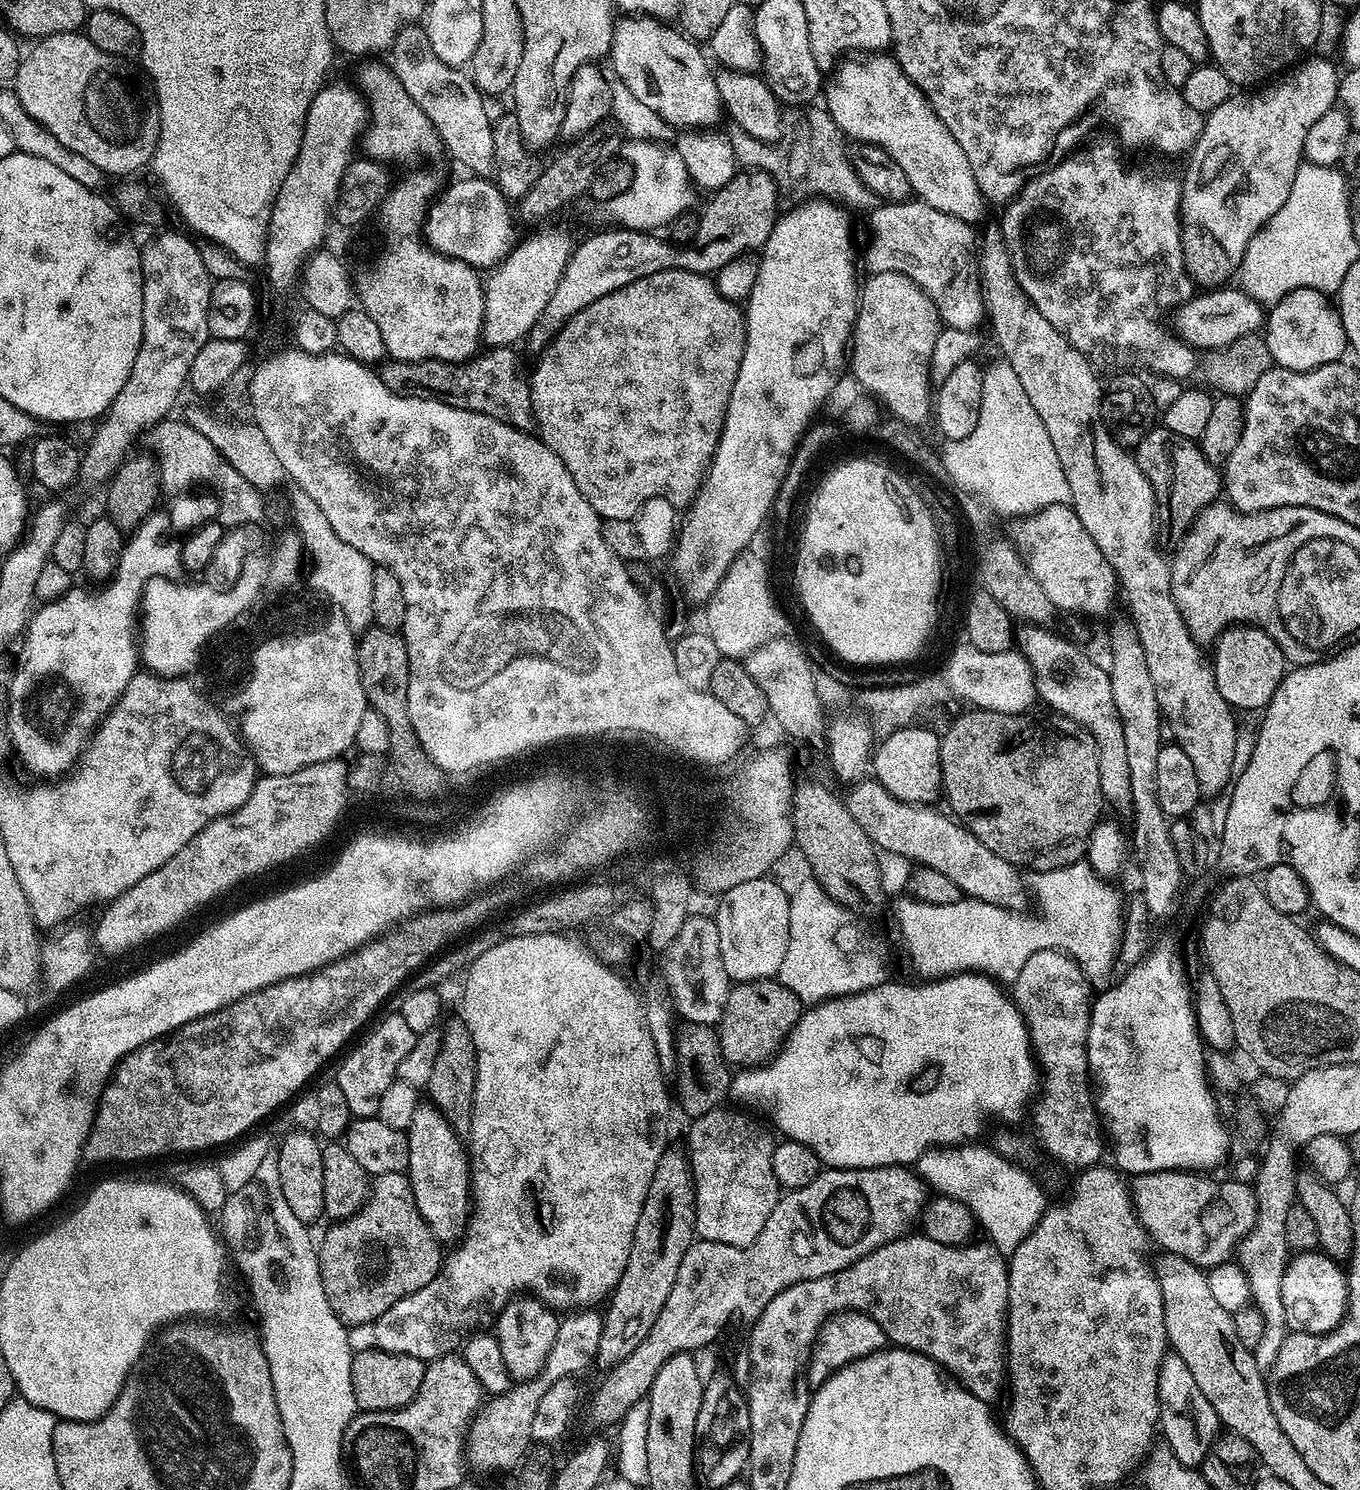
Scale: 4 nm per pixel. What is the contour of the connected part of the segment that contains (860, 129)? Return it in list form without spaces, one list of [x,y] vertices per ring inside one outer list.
[[[868,54],[865,56],[868,56],[865,58],[865,60],[846,60],[850,58],[844,58],[839,61],[835,65],[834,70],[836,70],[836,73],[833,74],[832,76],[832,81],[829,82],[828,84],[828,93],[825,94],[823,103],[826,105],[826,111],[829,116],[831,116],[832,121],[835,122],[839,126],[840,129],[844,132],[845,137],[851,138],[853,136],[853,141],[859,142],[861,144],[877,144],[878,147],[880,147],[882,150],[886,150],[886,154],[890,154],[890,158],[894,158],[894,162],[898,162],[898,166],[902,166],[902,170],[906,173],[906,182],[910,182],[910,186],[912,187],[913,193],[919,199],[923,200],[925,204],[929,204],[930,206],[934,206],[934,210],[942,210],[946,214],[950,214],[954,218],[958,218],[962,222],[966,222],[967,224],[973,225],[973,226],[980,226],[980,223],[983,222],[984,220],[984,215],[987,214],[988,208],[990,208],[989,201],[985,200],[984,195],[980,192],[980,187],[978,186],[978,182],[974,178],[974,170],[970,166],[970,161],[967,160],[966,154],[962,154],[962,146],[958,146],[958,142],[954,138],[954,134],[950,134],[950,130],[946,130],[946,122],[942,122],[942,118],[938,118],[938,114],[933,110],[933,108],[930,106],[930,102],[928,99],[925,98],[925,96],[922,94],[922,90],[918,90],[918,86],[914,86],[914,82],[910,82],[910,78],[908,77],[905,72],[903,72],[900,68],[900,63],[895,60],[891,55],[884,56],[888,54]]]

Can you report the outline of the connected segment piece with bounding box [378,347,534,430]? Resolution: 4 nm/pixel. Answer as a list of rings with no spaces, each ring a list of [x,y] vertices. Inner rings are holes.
[[[511,347],[484,351],[473,359],[461,360],[459,364],[445,360],[388,358],[379,365],[378,375],[386,390],[399,396],[421,396],[423,400],[441,400],[458,410],[486,414],[515,428],[531,429],[534,424],[532,390],[525,373],[523,376],[516,366],[516,356],[512,353],[515,351]]]

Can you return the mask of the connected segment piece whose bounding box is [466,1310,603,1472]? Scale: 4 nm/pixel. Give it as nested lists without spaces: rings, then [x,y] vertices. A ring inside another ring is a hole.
[[[584,1310],[575,1313],[572,1318],[564,1318],[559,1326],[558,1335],[551,1346],[550,1355],[546,1360],[546,1366],[539,1372],[538,1376],[532,1380],[513,1383],[504,1391],[501,1396],[492,1396],[488,1401],[481,1403],[479,1411],[472,1417],[472,1423],[468,1425],[466,1433],[466,1464],[469,1469],[476,1472],[504,1472],[507,1468],[515,1469],[523,1461],[530,1445],[533,1443],[532,1423],[534,1414],[538,1407],[538,1401],[541,1400],[547,1390],[554,1386],[555,1382],[560,1381],[566,1376],[573,1377],[592,1366],[598,1353],[598,1342],[601,1341],[601,1326],[603,1317],[594,1310]]]

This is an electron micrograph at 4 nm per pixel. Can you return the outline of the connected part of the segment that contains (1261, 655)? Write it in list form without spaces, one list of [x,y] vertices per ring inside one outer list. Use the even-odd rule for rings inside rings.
[[[1233,626],[1224,629],[1224,633],[1214,642],[1215,648],[1216,653],[1210,657],[1210,667],[1218,694],[1222,694],[1234,710],[1267,708],[1270,698],[1274,698],[1274,690],[1278,690],[1286,675],[1286,661],[1278,642],[1274,642],[1274,638],[1270,638],[1263,628]]]

